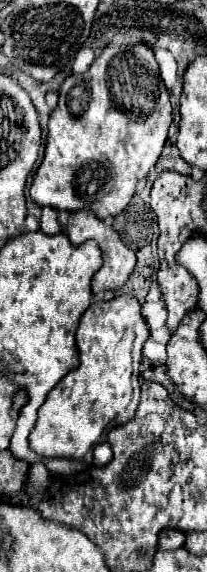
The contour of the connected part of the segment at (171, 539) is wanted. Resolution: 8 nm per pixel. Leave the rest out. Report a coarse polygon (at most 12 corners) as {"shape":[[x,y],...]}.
{"shape":[[178,529],[160,533],[158,549],[174,551],[182,547],[186,535]]}

